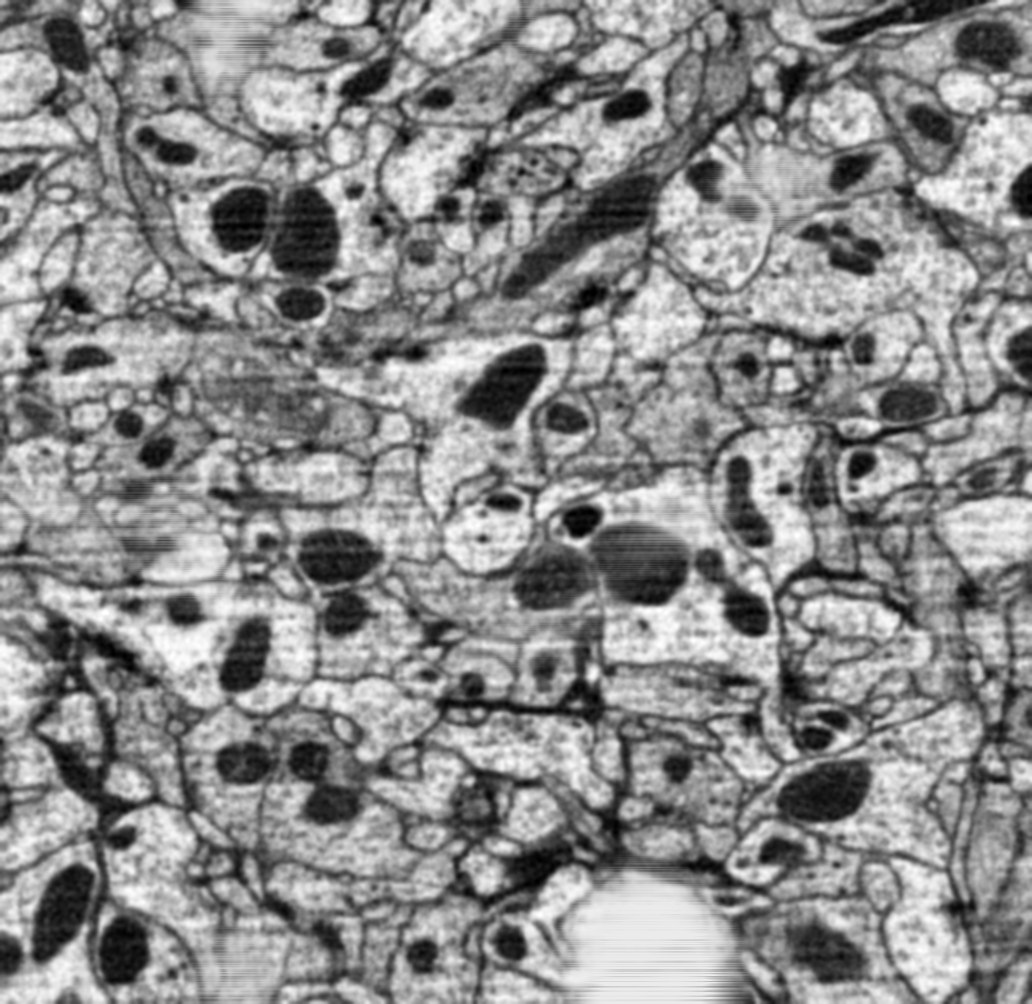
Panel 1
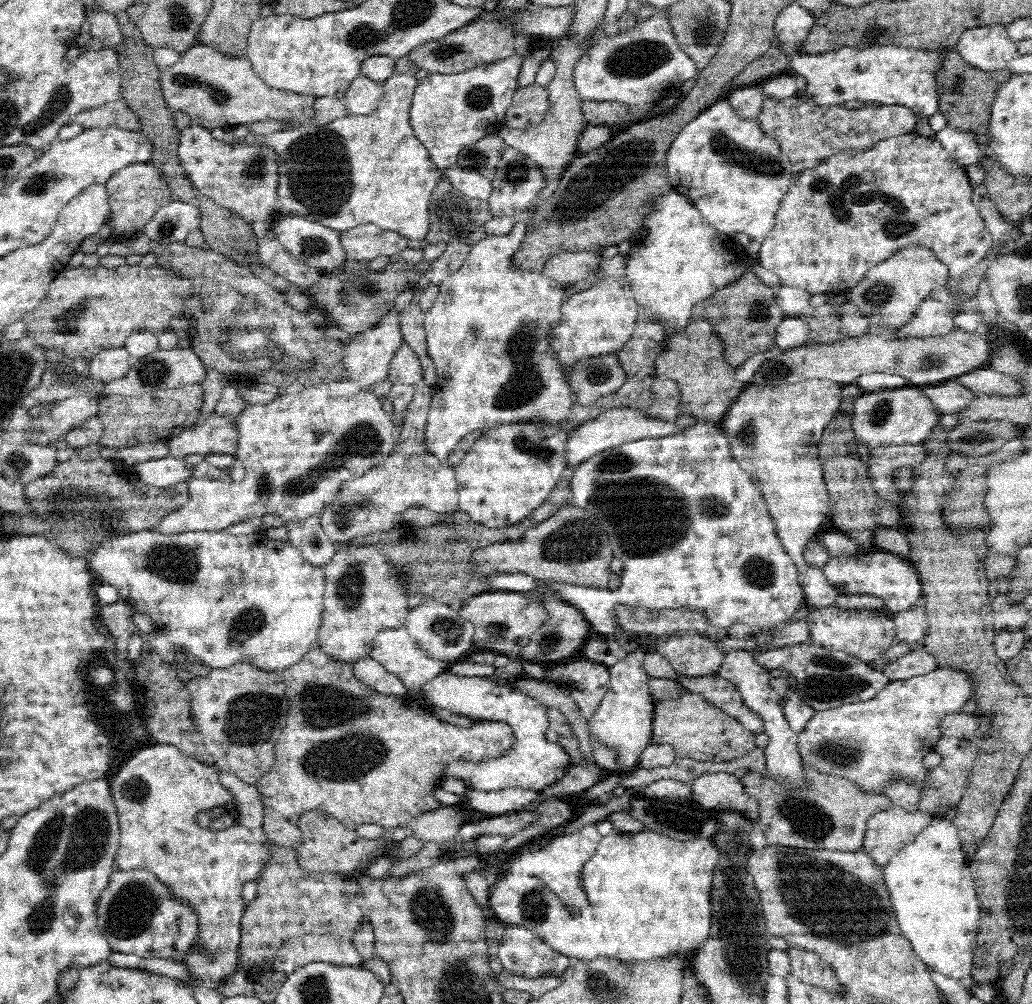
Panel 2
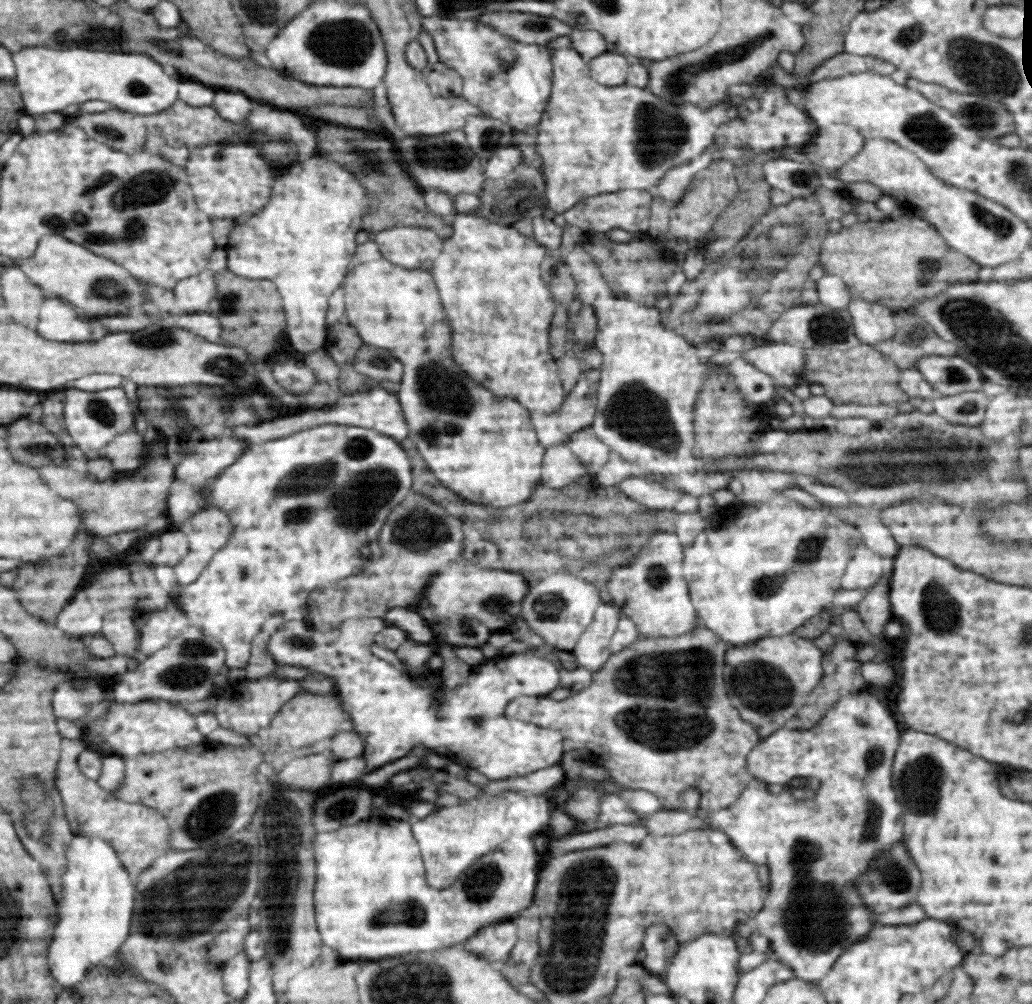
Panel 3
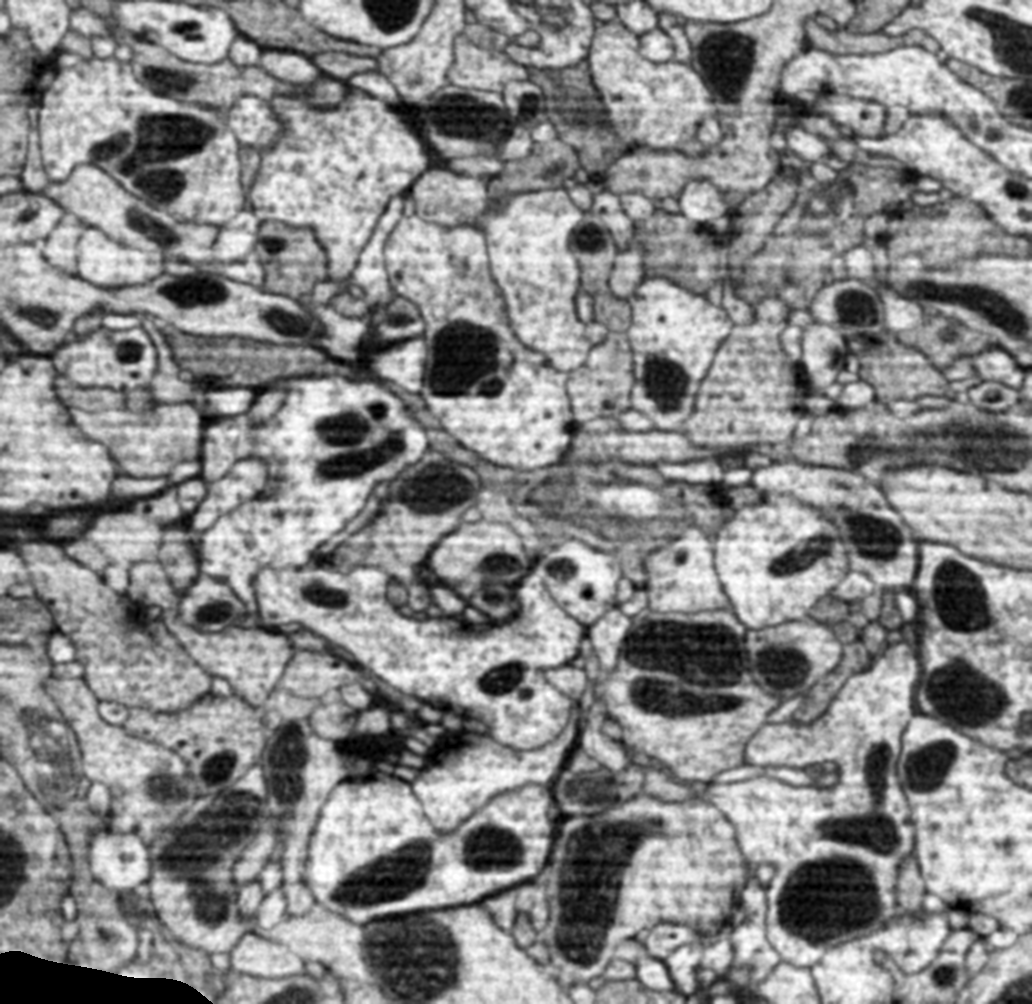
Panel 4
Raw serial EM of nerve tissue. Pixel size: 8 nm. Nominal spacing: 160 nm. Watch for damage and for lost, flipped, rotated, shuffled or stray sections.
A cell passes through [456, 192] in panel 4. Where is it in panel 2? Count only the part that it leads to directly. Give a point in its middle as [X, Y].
[567, 268]

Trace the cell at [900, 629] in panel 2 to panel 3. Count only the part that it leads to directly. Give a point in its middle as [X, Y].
[77, 617]

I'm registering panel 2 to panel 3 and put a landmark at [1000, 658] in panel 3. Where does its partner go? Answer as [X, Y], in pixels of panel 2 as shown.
[6, 709]

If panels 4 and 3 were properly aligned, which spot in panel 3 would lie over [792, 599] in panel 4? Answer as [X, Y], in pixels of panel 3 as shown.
[774, 619]

